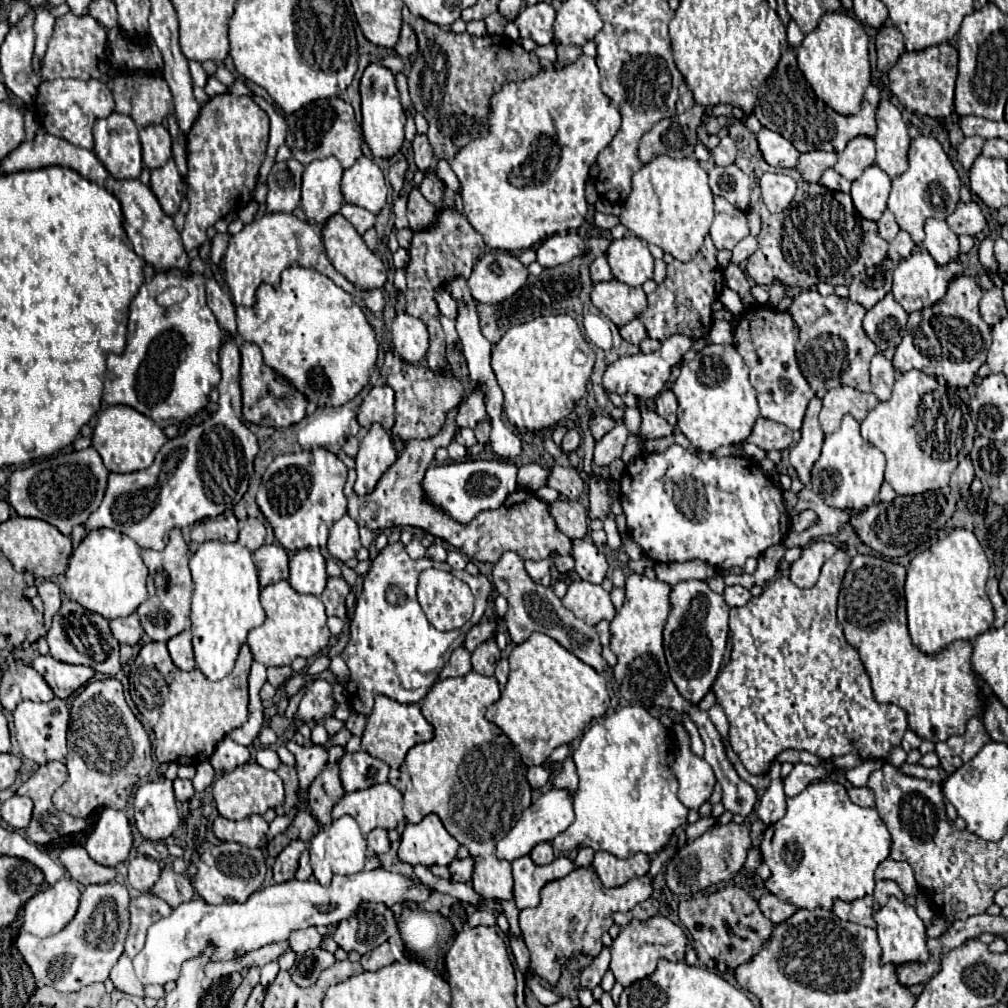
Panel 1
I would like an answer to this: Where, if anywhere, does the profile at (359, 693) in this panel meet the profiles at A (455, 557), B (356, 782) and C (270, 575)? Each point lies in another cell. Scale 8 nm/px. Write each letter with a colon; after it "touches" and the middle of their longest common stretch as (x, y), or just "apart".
A: touches (454, 570)
B: apart
C: apart

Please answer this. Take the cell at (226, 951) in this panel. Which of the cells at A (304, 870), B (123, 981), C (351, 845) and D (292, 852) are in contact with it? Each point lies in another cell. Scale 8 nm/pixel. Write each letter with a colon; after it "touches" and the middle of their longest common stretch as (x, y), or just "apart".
A: touches (301, 880)
B: touches (135, 973)
C: touches (333, 876)
D: touches (283, 882)

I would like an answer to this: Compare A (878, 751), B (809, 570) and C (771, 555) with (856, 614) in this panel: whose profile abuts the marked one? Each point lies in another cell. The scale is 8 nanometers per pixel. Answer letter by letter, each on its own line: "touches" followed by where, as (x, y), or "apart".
A: touches (859, 654)
B: apart
C: apart

